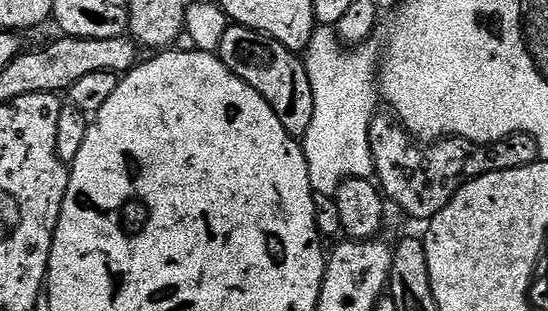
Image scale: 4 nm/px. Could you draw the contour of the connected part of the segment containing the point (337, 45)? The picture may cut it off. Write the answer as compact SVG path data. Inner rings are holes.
M318 27L311 35L311 43L304 51L303 60L315 99L315 115L311 115L311 127L307 127L303 138L307 175L311 179L314 194L333 195L347 179L374 176L369 128L373 114L379 109L377 105L377 49L373 43L366 43L350 51L337 36L336 28Z

